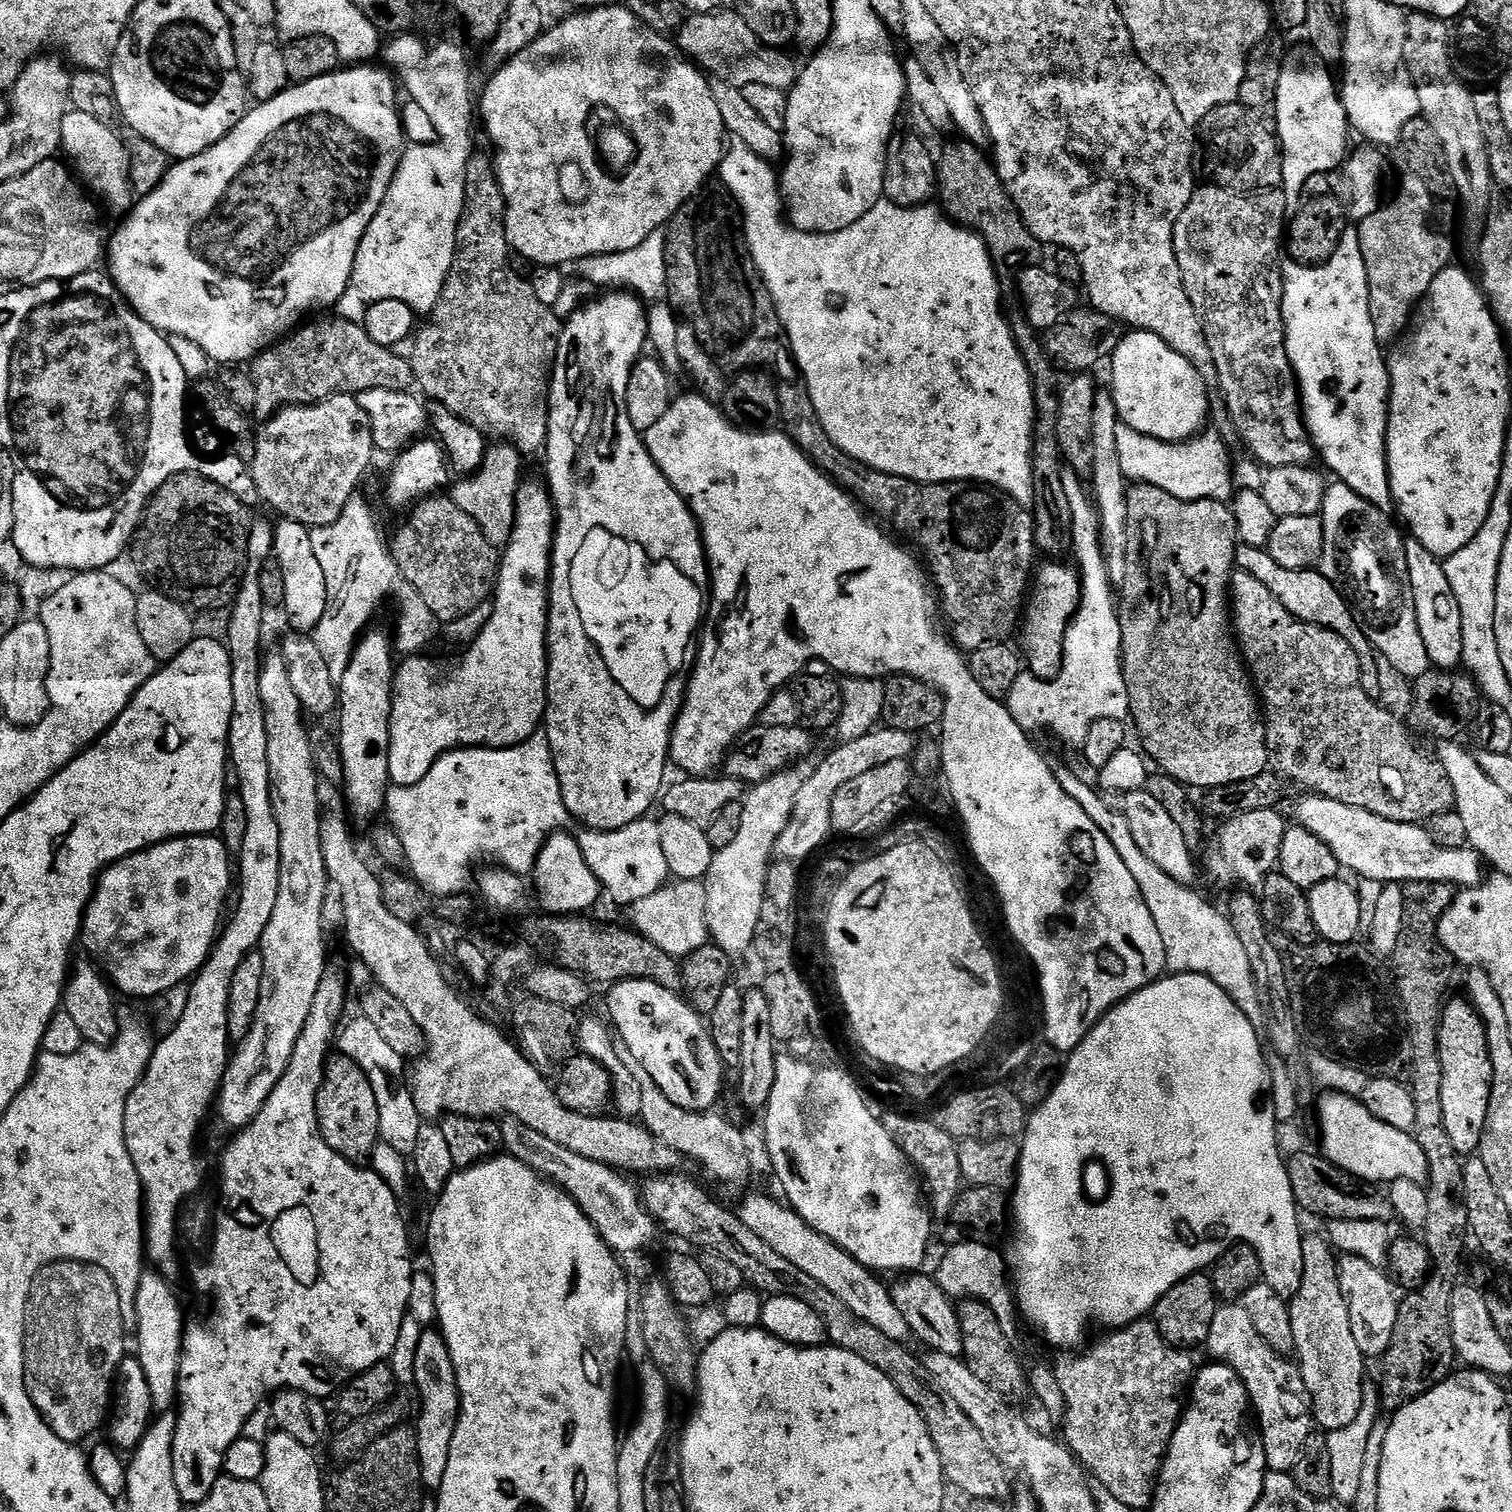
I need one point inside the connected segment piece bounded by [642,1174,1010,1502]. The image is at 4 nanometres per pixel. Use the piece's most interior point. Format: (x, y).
(676, 1203)

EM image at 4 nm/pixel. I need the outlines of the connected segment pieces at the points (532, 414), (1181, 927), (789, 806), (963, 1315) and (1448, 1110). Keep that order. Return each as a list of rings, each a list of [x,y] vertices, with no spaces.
[[[484,164],[469,167],[466,184],[470,191],[460,214],[460,225],[456,228],[456,253],[448,277],[438,302],[425,319],[429,320],[424,329],[422,324],[411,341],[410,361],[415,387],[421,388],[429,401],[441,404],[477,428],[485,438],[507,442],[521,457],[528,458],[543,449],[548,437],[548,390],[562,320],[555,316],[557,313],[553,309],[538,302],[529,281],[522,281],[507,266],[510,249],[502,219],[504,197],[496,183],[495,171]]]
[[[1057,767],[1055,769],[1058,782],[1086,810],[1090,822],[1110,838],[1110,846],[1118,850],[1122,862],[1126,862],[1126,870],[1130,870],[1134,882],[1138,882],[1138,890],[1142,890],[1142,898],[1146,906],[1150,906],[1150,914],[1154,918],[1154,926],[1158,926],[1158,934],[1162,934],[1162,946],[1164,947],[1164,967],[1169,973],[1189,972],[1190,974],[1202,974],[1213,980],[1222,990],[1228,992],[1230,999],[1236,1003],[1242,1011],[1248,1015],[1248,1019],[1256,1022],[1261,1019],[1260,1003],[1256,997],[1254,978],[1250,970],[1250,958],[1246,958],[1246,949],[1234,934],[1234,926],[1228,921],[1227,915],[1220,912],[1208,900],[1203,900],[1195,891],[1195,887],[1185,887],[1174,882],[1166,870],[1154,866],[1138,842],[1134,842],[1134,834],[1130,834],[1130,826],[1126,822],[1123,811],[1111,808],[1105,797],[1096,788],[1086,786],[1082,778],[1072,773],[1071,767]]]
[[[789,766],[783,772],[766,778],[766,782],[751,785],[739,805],[742,822],[738,835],[730,846],[713,851],[710,870],[703,878],[706,890],[706,926],[711,943],[729,957],[738,958],[752,947],[754,930],[762,914],[762,898],[766,874],[773,859],[778,838],[786,830],[794,810],[794,798],[802,790],[805,769]]]
[[[982,1300],[959,1301],[956,1309],[958,1322],[962,1326],[962,1346],[964,1364],[970,1366],[973,1374],[980,1379],[994,1394],[1005,1398],[1013,1398],[1026,1388],[1026,1364],[1016,1357],[1012,1349],[1013,1337],[1006,1330],[1002,1330],[1002,1324],[990,1306],[986,1306]]]
[[[1449,999],[1445,1003],[1440,1014],[1438,1050],[1442,1062],[1442,1122],[1446,1122],[1446,1134],[1450,1134],[1450,1143],[1454,1145],[1454,1150],[1462,1158],[1467,1158],[1480,1151],[1482,1134],[1486,1126],[1486,1114],[1490,1110],[1490,1094],[1492,1093],[1492,1063],[1486,1042],[1486,1030],[1482,1018],[1473,1010],[1467,999]]]

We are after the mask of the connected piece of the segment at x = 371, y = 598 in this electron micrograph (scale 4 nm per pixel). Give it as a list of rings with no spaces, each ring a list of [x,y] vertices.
[[[357,494],[346,502],[338,522],[330,526],[311,529],[314,542],[314,555],[322,566],[322,575],[326,577],[326,614],[322,622],[310,633],[312,641],[318,646],[330,678],[340,681],[350,666],[352,652],[356,642],[364,635],[372,615],[380,608],[387,596],[396,599],[396,632],[394,648],[401,657],[421,655],[432,640],[432,627],[438,624],[430,606],[422,602],[422,594],[406,582],[400,568],[394,562],[389,545],[380,537],[376,529],[376,516],[363,494]]]

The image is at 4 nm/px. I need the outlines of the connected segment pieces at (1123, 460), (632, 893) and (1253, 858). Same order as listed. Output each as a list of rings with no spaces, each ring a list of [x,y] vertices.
[[[1121,427],[1116,434],[1120,466],[1129,481],[1158,486],[1179,500],[1231,501],[1234,496],[1234,468],[1228,464],[1229,445],[1215,430],[1204,430],[1190,440],[1166,444]]]
[[[645,818],[630,822],[618,830],[599,832],[593,828],[577,827],[574,832],[582,858],[586,866],[598,878],[605,897],[609,896],[616,904],[630,906],[650,898],[659,888],[669,883],[670,873],[666,866],[666,854],[662,851],[662,834],[655,819]]]
[[[1267,808],[1266,810],[1250,810],[1250,814],[1238,814],[1234,818],[1230,818],[1229,820],[1223,821],[1219,825],[1220,833],[1216,836],[1216,841],[1211,844],[1210,847],[1207,849],[1208,852],[1208,868],[1210,871],[1213,872],[1214,875],[1217,876],[1218,879],[1221,880],[1224,884],[1240,884],[1236,886],[1243,886],[1245,889],[1248,890],[1256,890],[1259,889],[1260,885],[1264,883],[1265,878],[1268,877],[1269,872],[1273,871],[1279,865],[1280,862],[1280,851],[1282,850],[1282,838],[1284,837],[1285,831],[1286,831],[1286,823],[1284,824],[1284,820],[1282,817],[1280,817],[1281,813],[1277,811],[1277,809],[1274,808]]]

